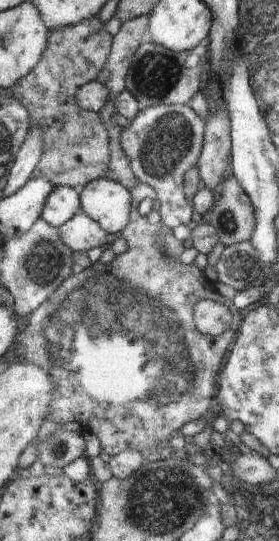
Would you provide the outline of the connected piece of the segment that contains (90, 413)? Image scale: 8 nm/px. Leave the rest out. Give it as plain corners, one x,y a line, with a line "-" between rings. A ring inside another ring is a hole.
149,17
122,22
120,31
114,37
113,52
110,53
108,64
98,77
98,82
106,85
108,89
108,99
99,115
104,128
108,128
109,145
113,153
112,164
105,176
120,182
133,197
132,221
120,234
120,237
126,240
128,249
107,266
100,266
96,262
85,272
71,275
37,312
30,315
31,325
26,325
20,337
20,345
24,349
23,360
44,370
54,385
46,418
58,424
81,424
85,430
98,436
102,451
110,456
129,449
146,454
161,448
164,439
172,439
172,433
186,423
203,417
210,420
212,387
216,385
216,375
222,364
222,357
228,354
238,338
243,321
239,310
233,306
233,301
219,295
214,283
196,264
183,265
174,255
162,257
160,245
171,254
182,251
184,247
183,243
174,237
173,231
164,227
157,209
145,217
138,211
140,203
146,198
158,205
157,193
152,186
141,183
133,173
129,158
121,147
123,127
116,123
114,115
117,113
116,97
125,90
125,78
132,57
142,44
142,37
149,30
148,23
-
201,300
213,300
230,309
233,316
231,328
223,335
210,337
196,330
193,310

